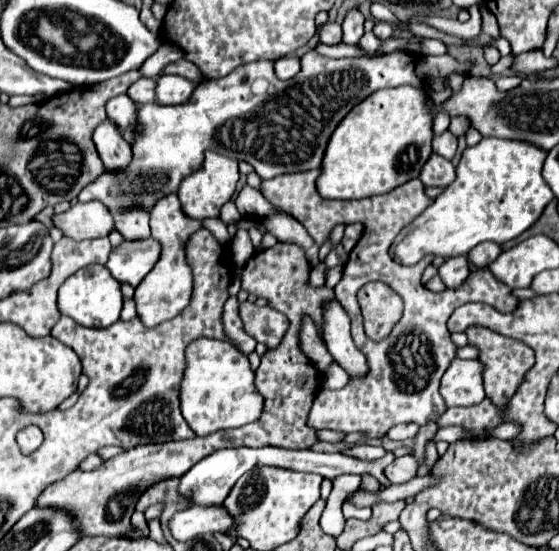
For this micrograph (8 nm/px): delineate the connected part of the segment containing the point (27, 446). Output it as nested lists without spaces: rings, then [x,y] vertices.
[[[26,426],[16,436],[22,454],[32,454],[34,450],[38,450],[38,446],[42,444],[42,438],[44,438],[44,434],[38,426]]]

